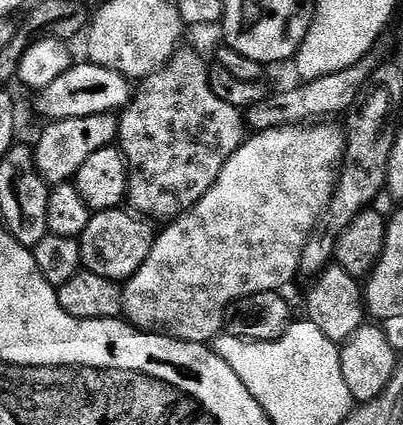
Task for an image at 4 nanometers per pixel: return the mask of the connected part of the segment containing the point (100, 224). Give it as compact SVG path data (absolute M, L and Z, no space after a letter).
M127 209L97 210L93 213L90 224L86 224L86 232L82 232L78 239L80 265L87 273L123 284L136 275L142 264L146 264L146 256L150 256L154 248L157 233L155 221L137 216Z

